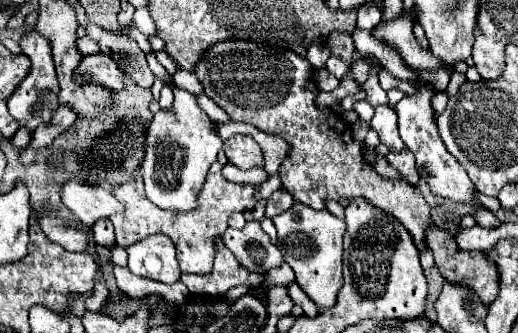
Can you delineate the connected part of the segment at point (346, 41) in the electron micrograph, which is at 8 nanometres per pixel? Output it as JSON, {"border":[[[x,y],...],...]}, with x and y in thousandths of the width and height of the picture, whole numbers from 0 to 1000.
{"border":[[[637,99],[633,123],[629,123],[633,147],[641,165],[672,183],[680,195],[680,159],[683,159],[683,129],[680,129],[680,105],[672,99]]]}

